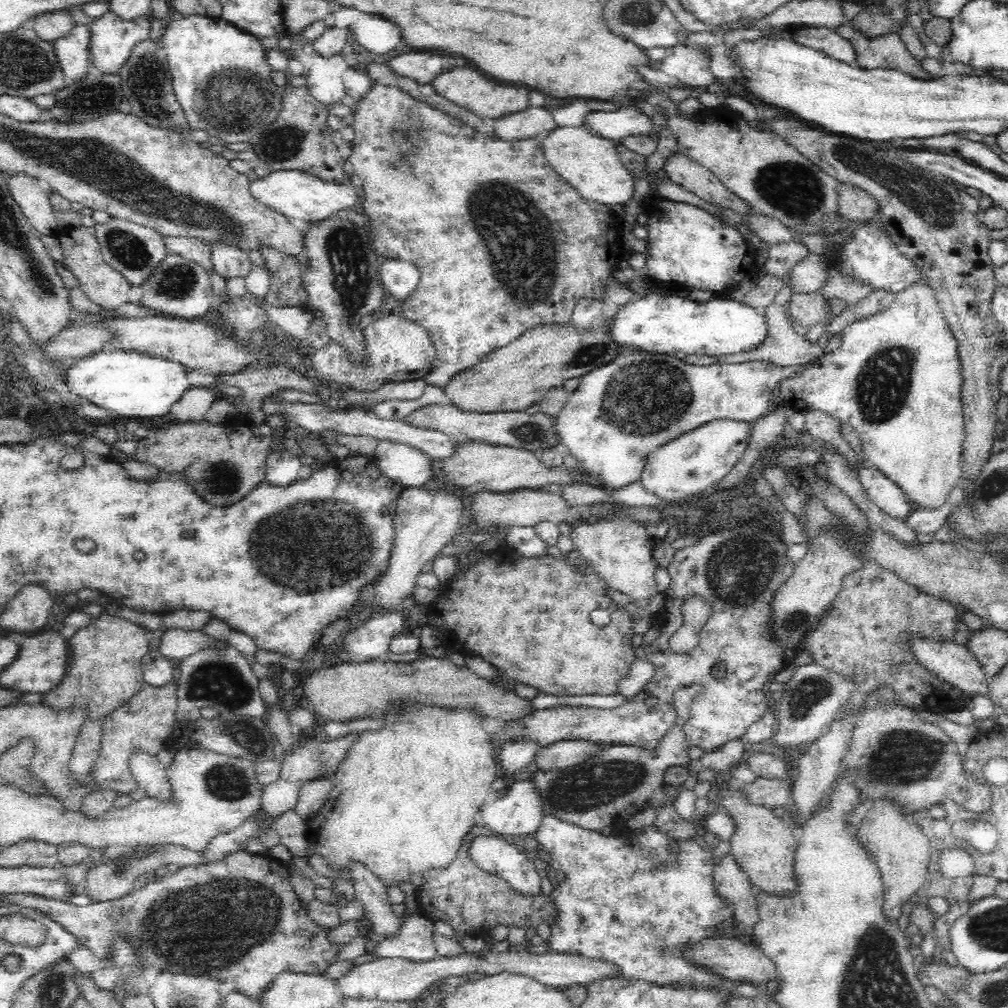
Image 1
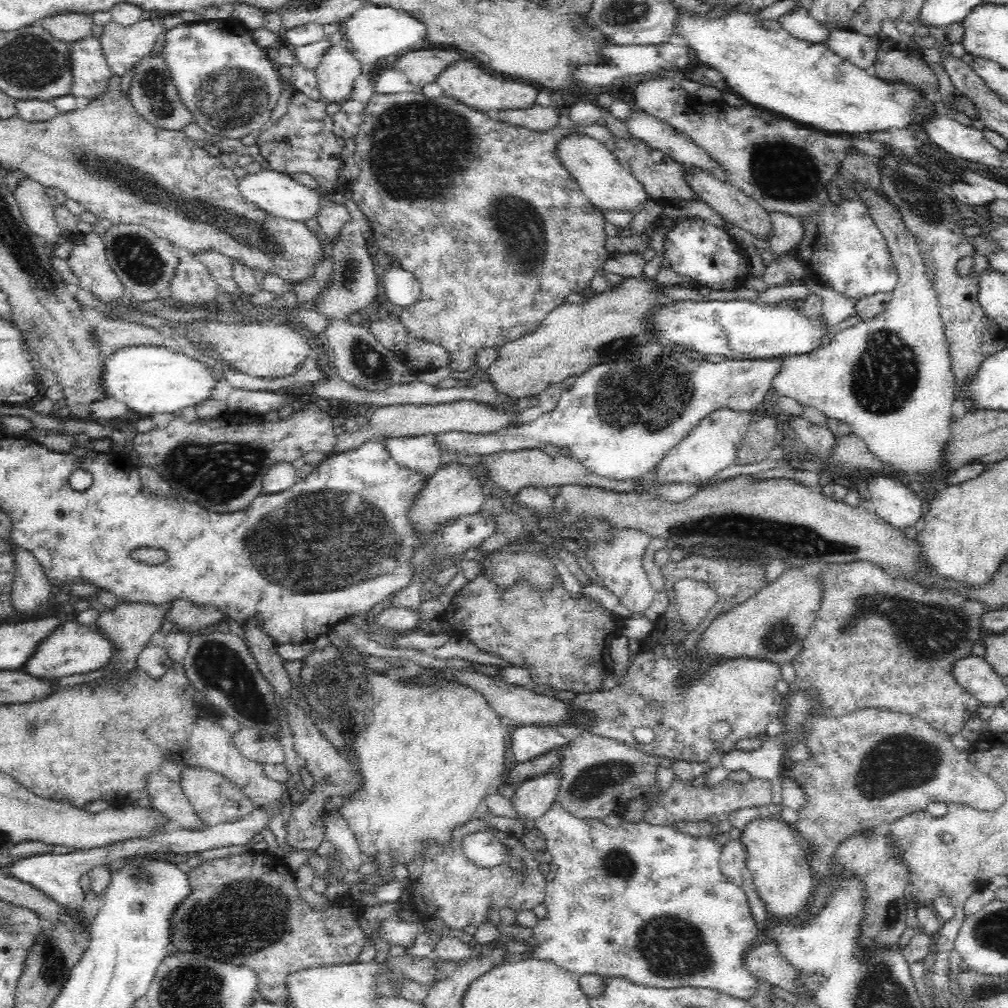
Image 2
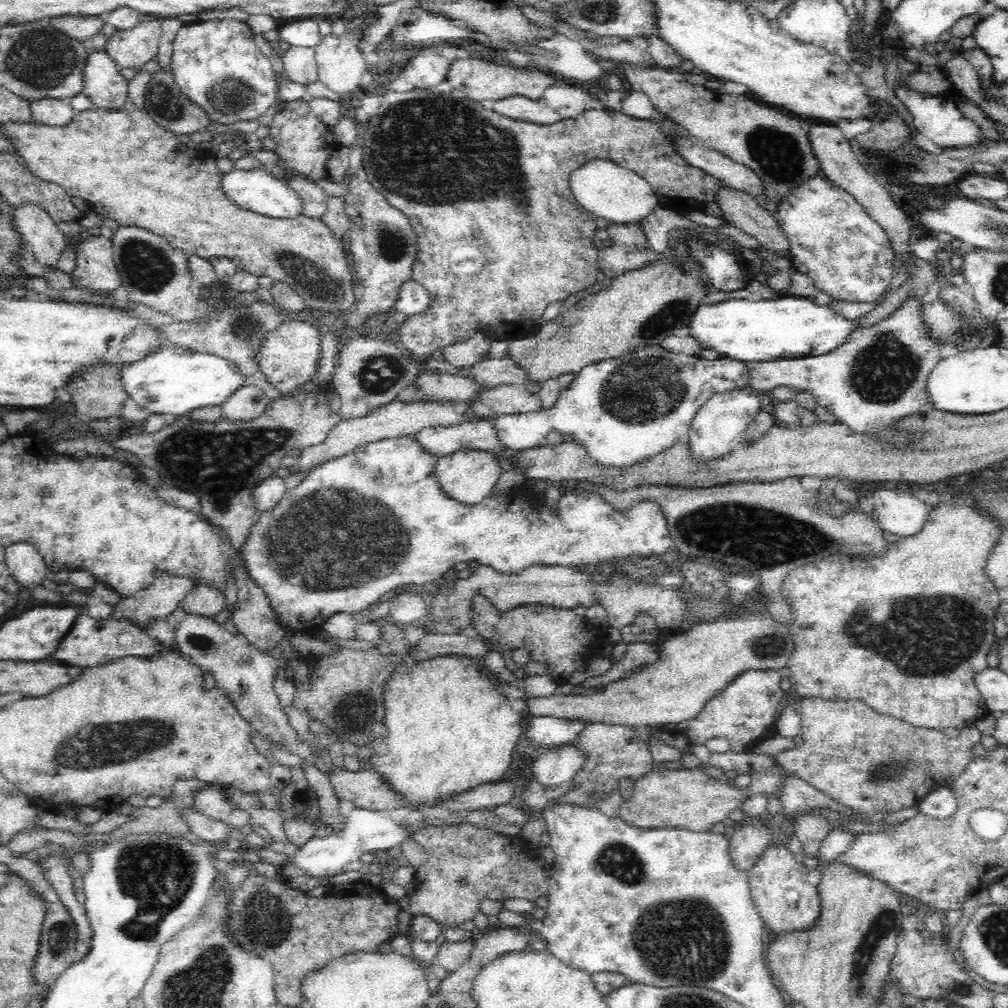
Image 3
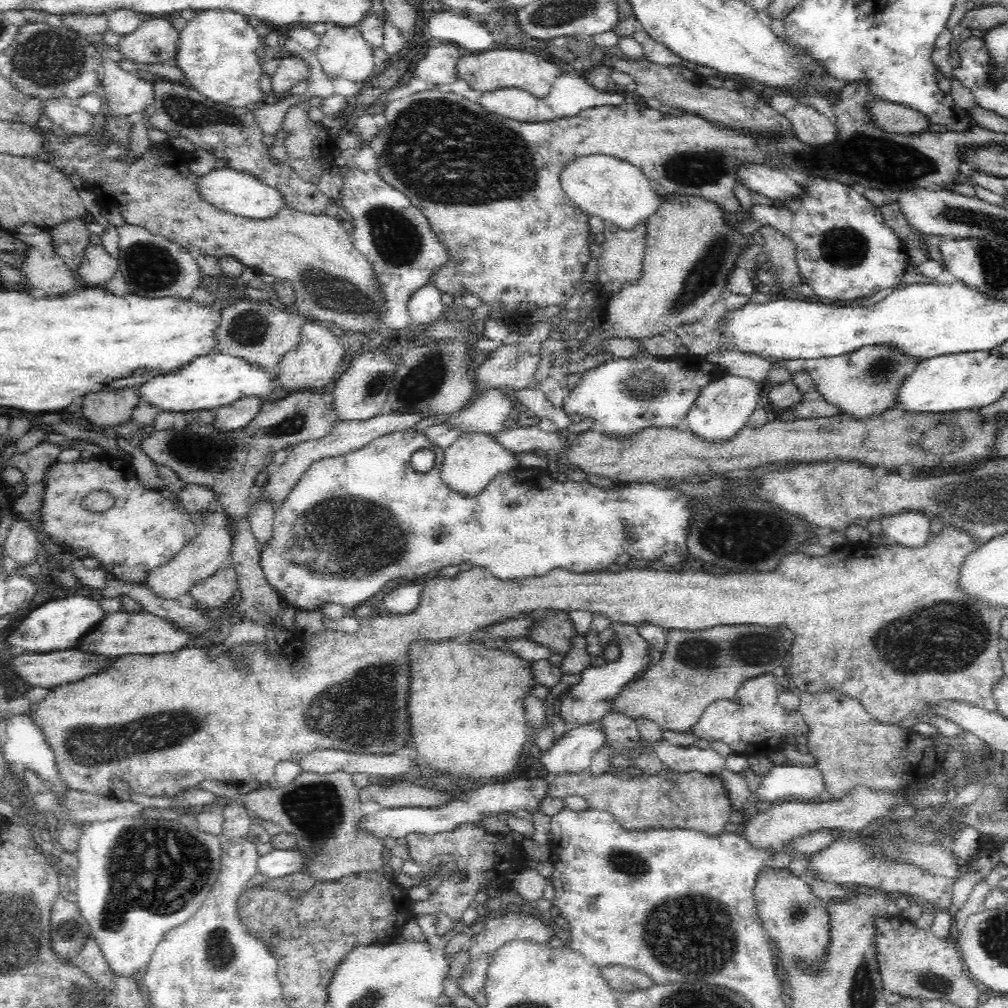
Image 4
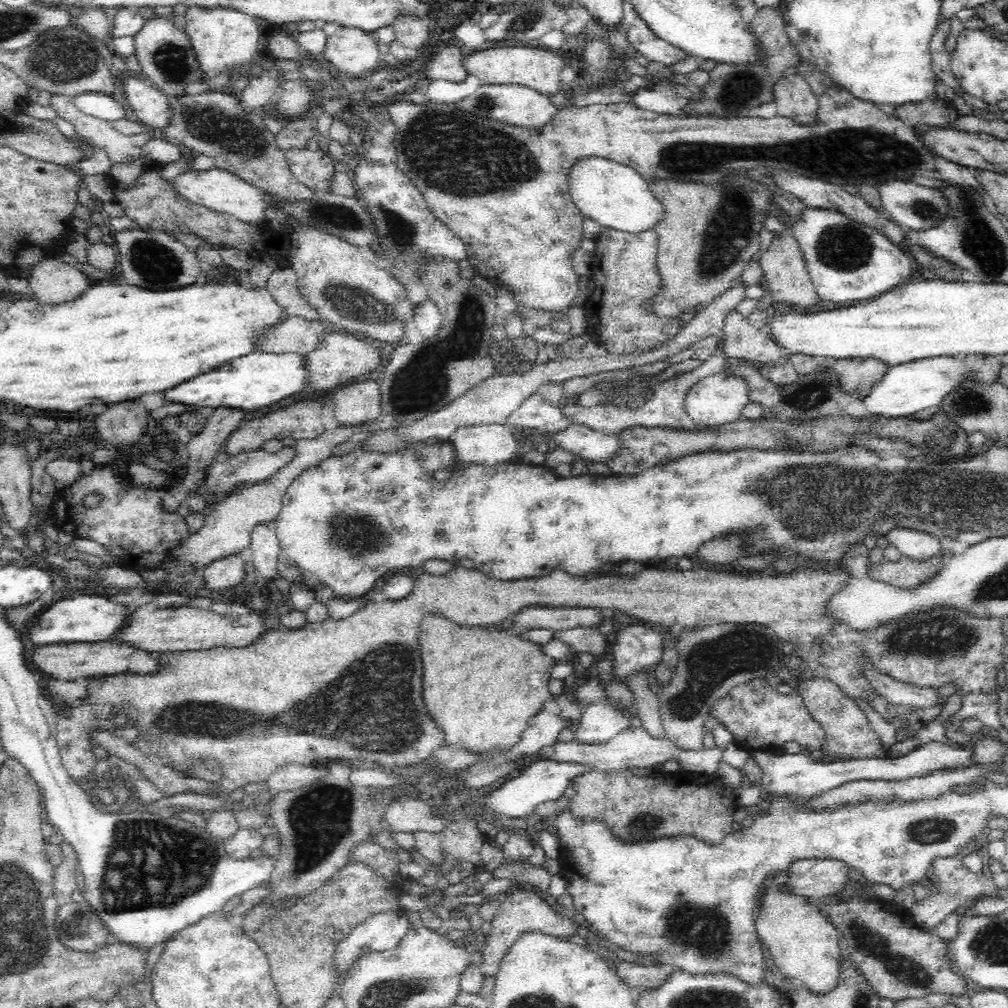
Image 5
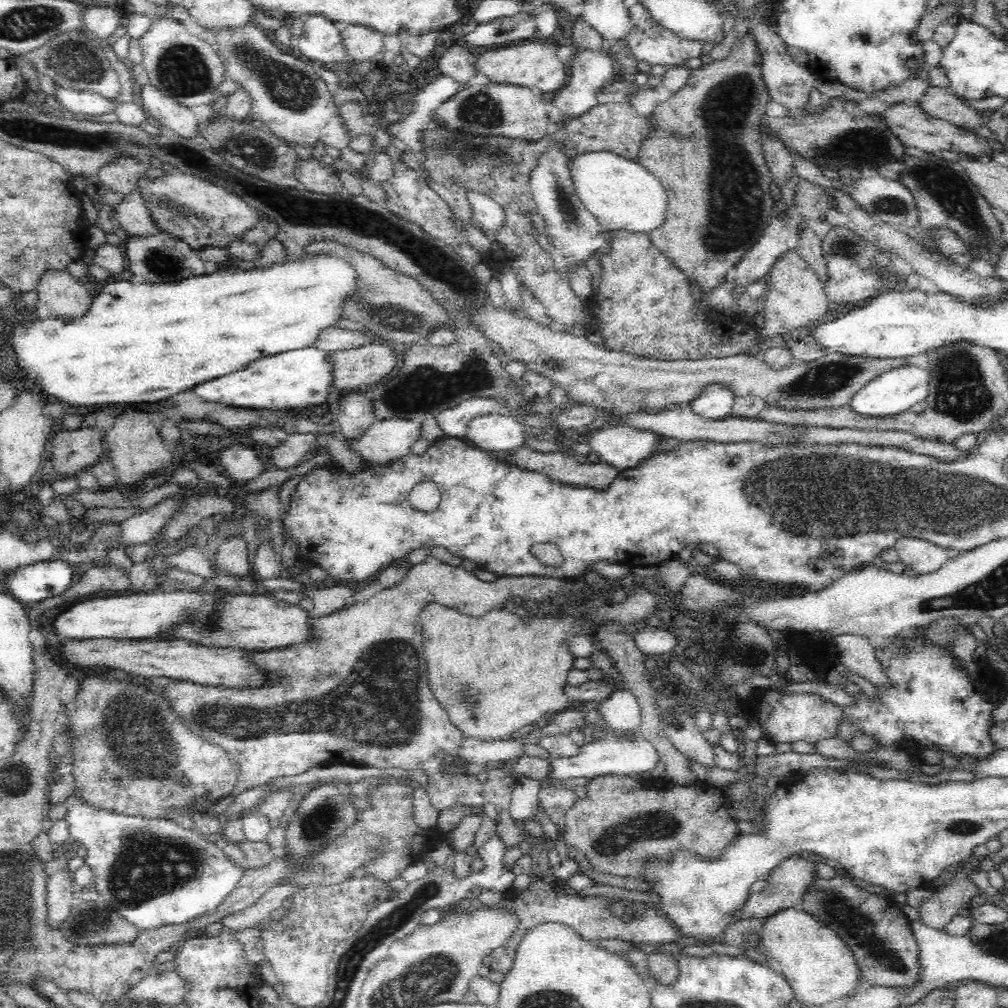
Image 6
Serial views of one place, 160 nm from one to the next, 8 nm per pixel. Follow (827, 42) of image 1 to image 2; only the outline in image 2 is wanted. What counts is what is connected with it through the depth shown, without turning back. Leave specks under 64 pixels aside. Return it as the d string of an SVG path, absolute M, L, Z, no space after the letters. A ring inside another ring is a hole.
M850 28L834 29L826 46L854 66L861 70L868 70L874 67L876 62L876 54L881 43L880 37L881 35L867 36Z

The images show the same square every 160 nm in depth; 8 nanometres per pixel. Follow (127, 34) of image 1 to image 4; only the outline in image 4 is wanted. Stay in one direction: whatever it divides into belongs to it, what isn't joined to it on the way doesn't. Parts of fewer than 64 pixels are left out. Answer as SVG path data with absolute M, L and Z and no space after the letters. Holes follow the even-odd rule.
M151 18L142 21L140 26L134 31L123 36L117 48L124 59L138 62L138 64L175 64L178 57L179 30L174 28L168 20L164 18Z

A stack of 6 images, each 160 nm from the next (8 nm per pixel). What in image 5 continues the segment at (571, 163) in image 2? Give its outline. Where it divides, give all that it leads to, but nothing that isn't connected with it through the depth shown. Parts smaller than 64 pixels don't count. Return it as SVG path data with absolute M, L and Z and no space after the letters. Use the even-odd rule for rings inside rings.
M606 157L578 159L567 174L567 185L570 199L582 216L598 222L604 229L640 234L653 229L666 214L662 201L640 173L631 166L618 164Z

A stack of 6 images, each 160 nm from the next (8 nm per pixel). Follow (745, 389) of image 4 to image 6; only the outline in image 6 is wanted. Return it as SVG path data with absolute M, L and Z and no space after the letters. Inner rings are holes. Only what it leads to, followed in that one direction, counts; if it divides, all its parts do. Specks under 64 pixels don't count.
M714 385L706 388L690 406L695 414L704 417L706 421L723 420L730 416L734 398L728 388Z

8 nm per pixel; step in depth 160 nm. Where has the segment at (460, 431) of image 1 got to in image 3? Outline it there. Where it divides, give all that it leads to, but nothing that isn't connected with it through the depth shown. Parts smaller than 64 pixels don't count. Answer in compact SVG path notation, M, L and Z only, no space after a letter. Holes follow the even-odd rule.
M394 400L391 404L384 406L380 411L375 411L369 416L360 419L340 420L334 428L330 430L322 444L316 446L308 446L302 448L300 456L296 458L294 472L292 476L286 477L286 485L288 488L295 486L304 480L312 468L316 468L319 464L328 460L350 454L356 448L371 444L378 440L386 440L390 437L402 435L414 435L427 426L448 426L454 424L462 424L462 422L470 422L470 420L486 420L486 416L474 417L474 415L464 415L455 412L454 404L451 401L442 403L432 402L432 400L415 401L412 403L402 403Z

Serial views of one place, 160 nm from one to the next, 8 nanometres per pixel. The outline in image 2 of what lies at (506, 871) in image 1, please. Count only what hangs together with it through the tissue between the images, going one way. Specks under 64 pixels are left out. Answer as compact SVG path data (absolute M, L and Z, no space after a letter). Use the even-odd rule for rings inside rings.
M554 801L539 817L536 817L532 826L546 840L546 849L552 855L556 864L556 876L547 882L545 901L547 908L546 917L538 920L532 928L534 934L534 950L524 953L521 958L538 957L542 960L554 961L558 966L568 972L579 975L602 975L605 977L622 977L634 984L648 985L656 988L694 987L709 988L713 991L745 1001L754 1000L760 994L758 979L746 965L746 952L753 948L754 940L758 938L761 927L750 911L750 902L744 890L730 881L723 874L720 865L720 856L723 846L720 842L708 836L692 836L673 826L654 826L644 821L638 823L622 820L617 828L606 826L598 817L578 817L566 811L560 802ZM477 831L466 835L463 840L464 855L475 864L476 867L492 868L502 866L504 862L504 844L500 839L487 831Z

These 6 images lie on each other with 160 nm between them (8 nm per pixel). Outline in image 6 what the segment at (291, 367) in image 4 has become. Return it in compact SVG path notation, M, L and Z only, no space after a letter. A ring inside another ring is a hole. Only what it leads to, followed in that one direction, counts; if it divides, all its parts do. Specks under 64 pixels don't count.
M372 342L356 350L334 351L335 392L374 386L396 368L396 354L389 343Z

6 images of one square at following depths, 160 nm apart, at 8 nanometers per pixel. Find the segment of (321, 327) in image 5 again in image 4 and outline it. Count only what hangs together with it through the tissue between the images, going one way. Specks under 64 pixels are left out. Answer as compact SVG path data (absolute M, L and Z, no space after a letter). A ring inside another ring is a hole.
M237 300L224 305L222 322L218 333L218 352L242 357L266 371L280 368L282 358L296 350L302 342L302 326L306 323L304 316L291 309L283 309L270 301Z

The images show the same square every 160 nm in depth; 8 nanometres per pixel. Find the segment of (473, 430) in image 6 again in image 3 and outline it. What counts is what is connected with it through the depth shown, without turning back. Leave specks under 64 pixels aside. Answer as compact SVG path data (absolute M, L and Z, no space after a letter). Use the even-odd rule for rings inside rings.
M458 450L450 456L439 458L436 466L438 484L450 497L466 504L473 505L486 498L494 490L498 478L500 478L500 462L498 458L486 450Z

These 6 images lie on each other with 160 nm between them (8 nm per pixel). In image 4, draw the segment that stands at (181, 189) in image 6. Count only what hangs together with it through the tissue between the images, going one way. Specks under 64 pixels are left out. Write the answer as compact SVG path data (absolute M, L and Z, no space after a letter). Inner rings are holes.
M228 167L198 175L194 188L200 195L200 199L213 206L215 210L252 220L270 219L278 212L278 209L283 207L282 197L274 188L266 186L251 174L238 172Z

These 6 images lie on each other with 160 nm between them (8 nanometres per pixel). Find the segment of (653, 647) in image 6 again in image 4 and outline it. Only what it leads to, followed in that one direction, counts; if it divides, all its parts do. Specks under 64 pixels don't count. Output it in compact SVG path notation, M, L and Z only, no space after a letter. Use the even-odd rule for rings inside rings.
M618 623L612 632L612 637L616 640L618 650L620 650L618 660L608 661L600 667L589 667L579 675L581 677L579 683L572 684L563 695L560 695L559 715L565 724L588 724L602 719L607 712L612 711L612 704L616 702L622 688L639 678L652 664L650 658L651 644L638 633L638 625Z

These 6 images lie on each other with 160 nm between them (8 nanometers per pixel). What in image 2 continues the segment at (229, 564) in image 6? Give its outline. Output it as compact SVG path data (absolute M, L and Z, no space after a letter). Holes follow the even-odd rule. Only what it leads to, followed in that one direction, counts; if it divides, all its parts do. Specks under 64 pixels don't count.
M176 599L165 614L165 620L183 632L199 632L203 628L223 621L224 614L214 605L200 605L188 599Z

